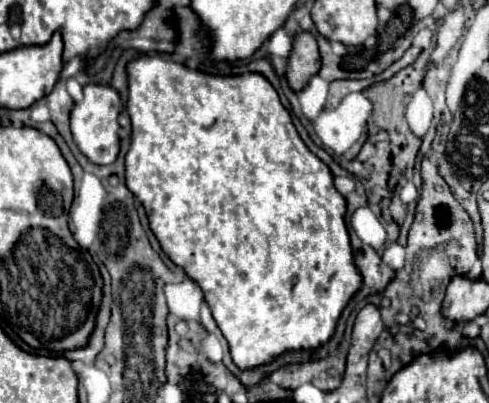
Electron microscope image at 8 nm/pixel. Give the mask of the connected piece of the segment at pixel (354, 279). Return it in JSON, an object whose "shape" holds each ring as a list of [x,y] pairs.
{"shape":[[[140,56],[128,64],[128,114],[132,120],[132,144],[126,154],[126,186],[144,204],[150,228],[166,256],[192,278],[208,302],[212,316],[230,344],[230,356],[240,370],[272,362],[276,356],[292,350],[310,350],[324,346],[336,332],[338,318],[350,298],[362,288],[362,276],[354,266],[348,228],[344,222],[346,198],[334,188],[334,176],[328,166],[314,156],[296,132],[288,110],[282,106],[278,92],[262,74],[246,76],[210,76],[190,70],[174,60],[160,56]]]}

